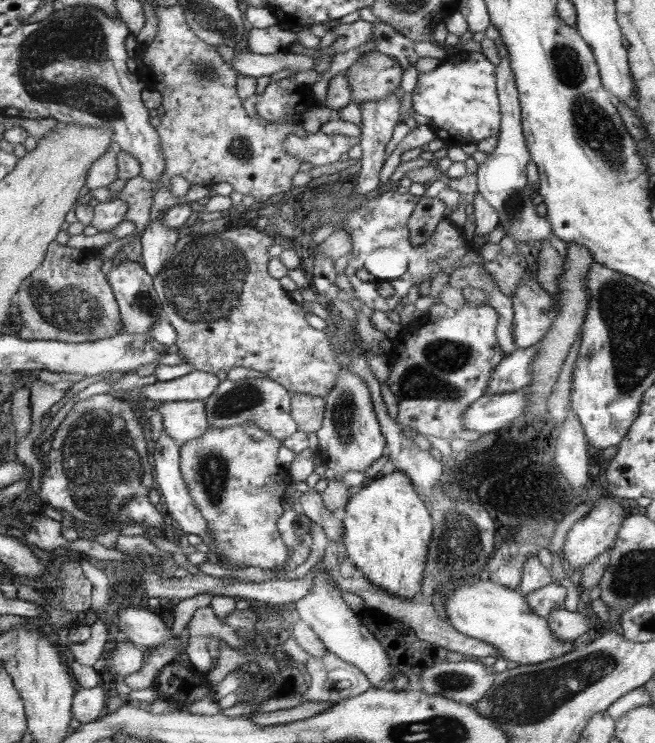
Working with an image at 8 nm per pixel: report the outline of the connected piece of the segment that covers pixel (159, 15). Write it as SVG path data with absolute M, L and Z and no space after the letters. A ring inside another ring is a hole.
M180 4L172 6L171 8L156 8L154 6L154 14L156 14L156 18L158 19L158 31L154 36L151 44L139 44L136 48L136 54L130 57L134 61L137 62L137 72L142 72L142 74L148 74L148 88L152 88L152 90L156 90L161 94L161 105L164 107L164 114L162 116L157 117L155 120L155 125L158 130L158 133L161 134L161 142L162 149L165 150L165 182L162 183L166 189L170 189L170 184L167 182L172 176L183 176L190 184L200 186L211 186L213 183L217 182L228 182L233 187L233 190L236 192L240 192L243 196L253 196L257 204L259 202L266 202L270 196L274 196L274 194L288 194L288 190L292 188L292 176L300 170L300 162L298 162L298 158L296 156L290 156L289 150L286 149L286 135L290 133L294 133L299 137L304 137L308 135L308 132L300 126L299 122L293 122L292 124L274 124L274 122L268 123L264 122L264 120L255 118L255 116L249 116L246 113L246 110L242 106L242 100L240 94L237 92L237 80L238 75L237 71L232 68L228 63L224 62L222 57L220 56L220 52L216 51L216 47L214 44L208 44L208 42L204 42L194 30L190 28L185 15L184 9L181 8Z

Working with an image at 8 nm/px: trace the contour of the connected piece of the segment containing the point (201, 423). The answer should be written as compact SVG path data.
M203 400L160 403L155 409L162 413L163 432L180 441L180 444L206 434L212 426L206 420Z

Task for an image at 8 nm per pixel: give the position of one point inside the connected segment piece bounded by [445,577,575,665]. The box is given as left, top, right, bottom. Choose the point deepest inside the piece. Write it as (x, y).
(488, 611)

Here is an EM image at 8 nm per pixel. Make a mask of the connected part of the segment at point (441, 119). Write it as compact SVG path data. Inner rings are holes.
M465 51L445 57L430 72L418 73L412 92L412 108L429 118L428 126L448 146L478 144L501 132L500 97L497 93L496 68L484 54Z

